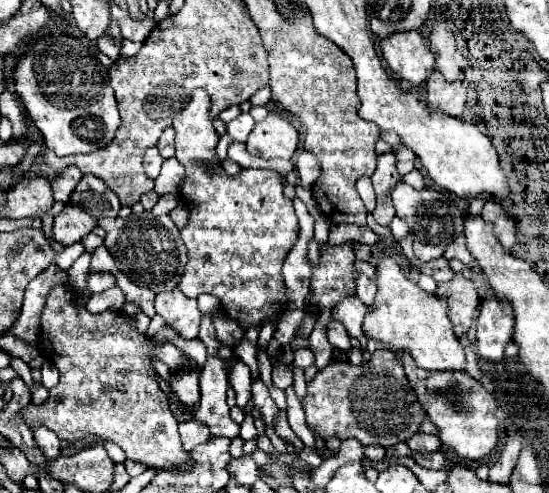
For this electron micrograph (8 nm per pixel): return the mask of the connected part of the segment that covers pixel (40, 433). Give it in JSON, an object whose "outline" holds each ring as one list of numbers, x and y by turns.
{"outline":[[39,426,39,430,33,430,35,442,37,446,43,450,43,454,47,458,55,458,61,452,61,442,59,438,55,438,55,434,51,434,51,430,43,430,43,426]]}

